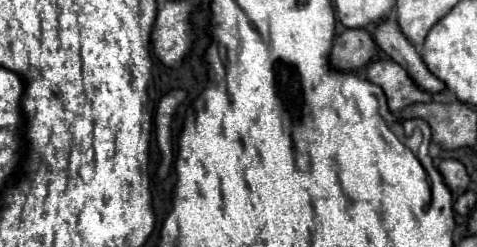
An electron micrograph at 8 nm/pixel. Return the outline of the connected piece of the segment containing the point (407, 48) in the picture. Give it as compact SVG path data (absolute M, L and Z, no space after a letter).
M393 18L383 20L375 28L373 40L393 62L397 62L399 66L403 66L407 70L409 78L415 82L417 88L421 88L429 94L439 94L445 90L445 84L439 78L435 78L433 74L429 74L425 62L421 60L421 56L417 54L413 44L401 34L401 30Z

